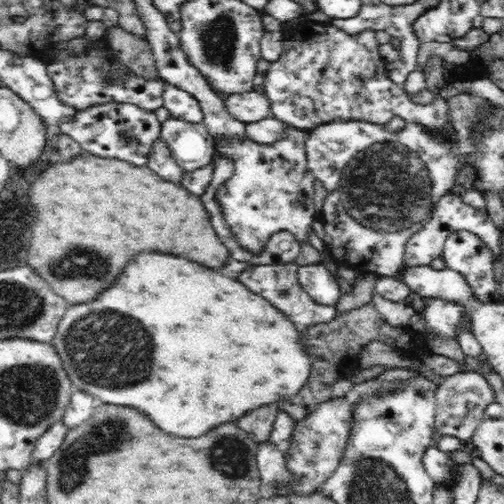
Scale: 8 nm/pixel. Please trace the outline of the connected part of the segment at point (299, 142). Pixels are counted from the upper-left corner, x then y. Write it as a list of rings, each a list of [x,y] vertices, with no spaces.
[[[292,127],[287,137],[274,144],[260,144],[248,139],[236,141],[235,144],[220,144],[219,150],[230,154],[235,159],[235,171],[224,184],[216,188],[216,204],[220,205],[220,212],[224,225],[228,225],[229,233],[233,235],[241,250],[246,254],[260,256],[267,249],[268,242],[281,231],[295,235],[299,242],[305,243],[309,238],[309,231],[316,212],[314,208],[314,186],[318,182],[314,173],[308,168],[305,140],[308,133],[302,129]]]

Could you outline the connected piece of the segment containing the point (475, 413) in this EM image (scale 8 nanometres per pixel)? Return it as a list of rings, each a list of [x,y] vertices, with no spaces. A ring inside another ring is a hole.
[[[460,372],[447,376],[435,392],[437,407],[435,430],[444,436],[456,436],[462,442],[470,440],[478,424],[486,417],[485,410],[494,402],[494,389],[476,372]]]

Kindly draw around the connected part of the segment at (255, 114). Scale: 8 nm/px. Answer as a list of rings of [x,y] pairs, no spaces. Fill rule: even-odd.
[[[257,91],[230,94],[224,101],[224,110],[234,120],[251,123],[272,117],[269,112],[268,97]]]

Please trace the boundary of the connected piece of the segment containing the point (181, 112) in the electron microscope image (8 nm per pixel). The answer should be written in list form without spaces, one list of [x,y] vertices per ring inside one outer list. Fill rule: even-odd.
[[[167,84],[163,92],[163,107],[172,117],[178,117],[191,123],[202,123],[203,112],[195,95],[182,87]]]

